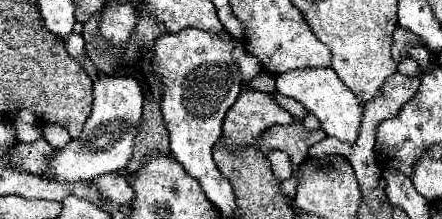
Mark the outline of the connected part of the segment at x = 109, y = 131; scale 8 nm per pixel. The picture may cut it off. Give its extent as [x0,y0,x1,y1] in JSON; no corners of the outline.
[43,76,144,182]

